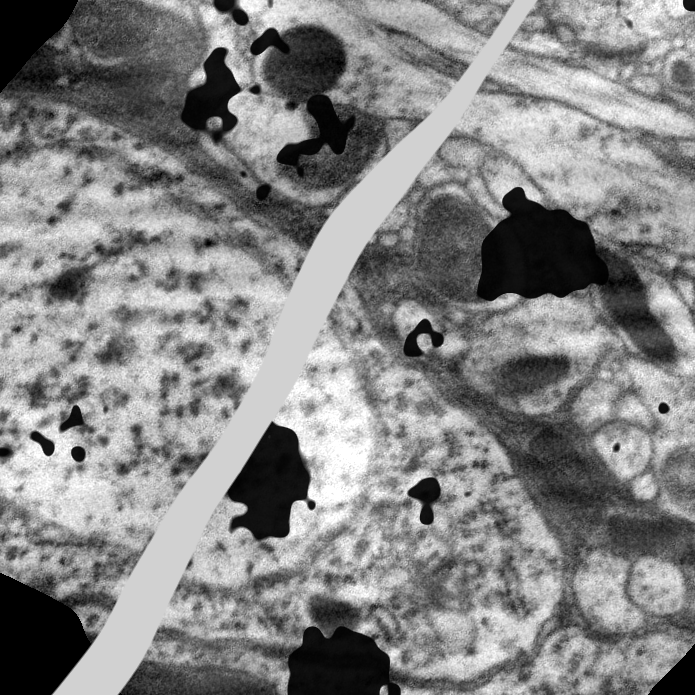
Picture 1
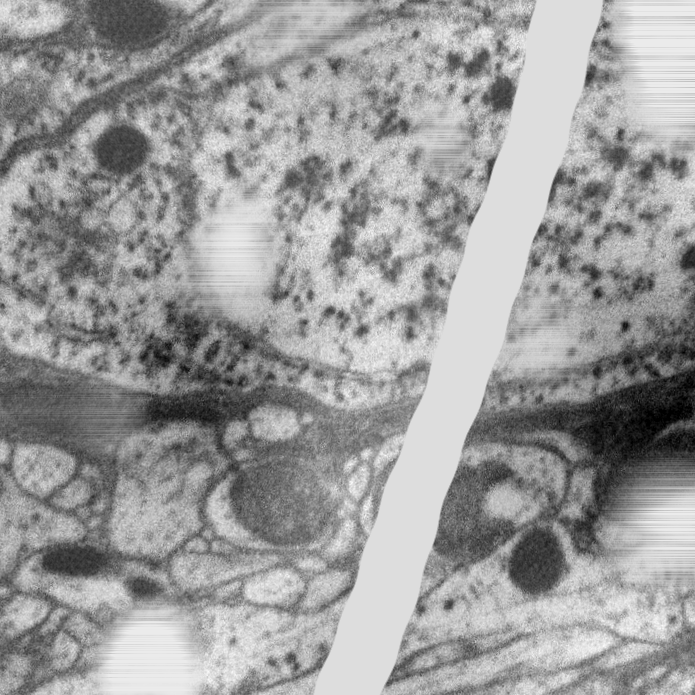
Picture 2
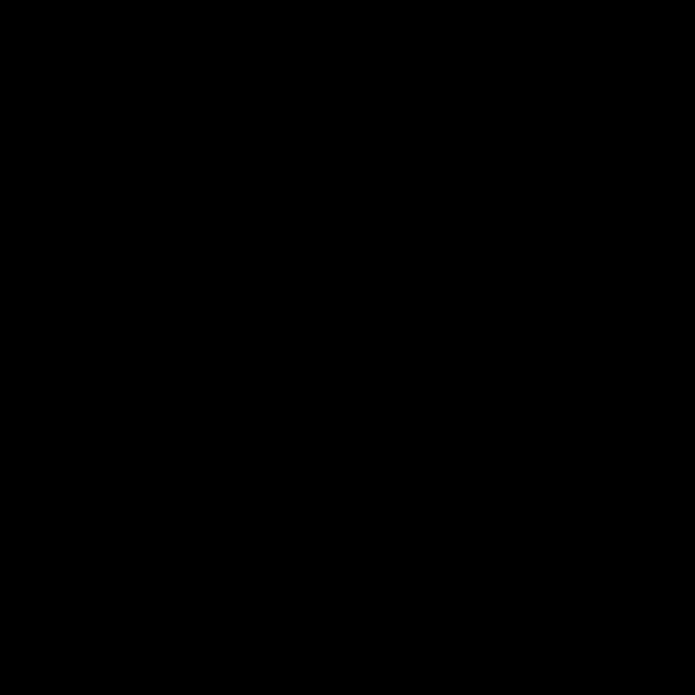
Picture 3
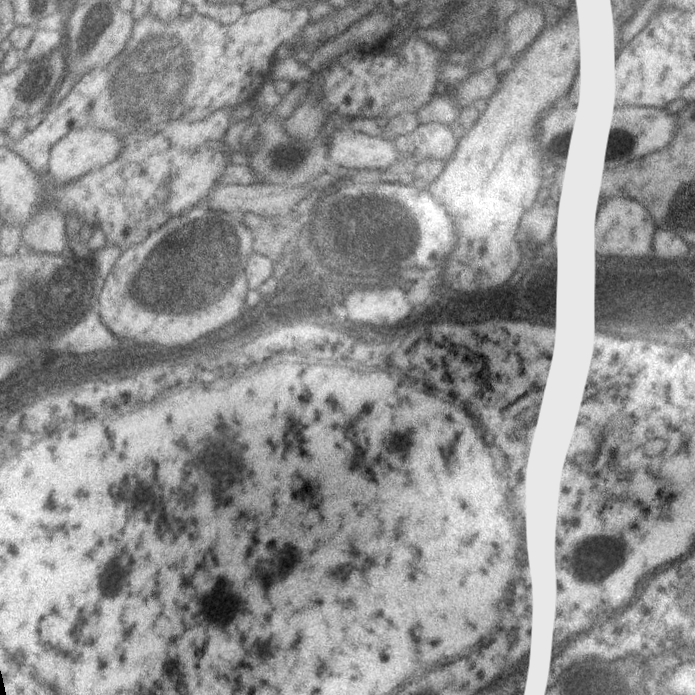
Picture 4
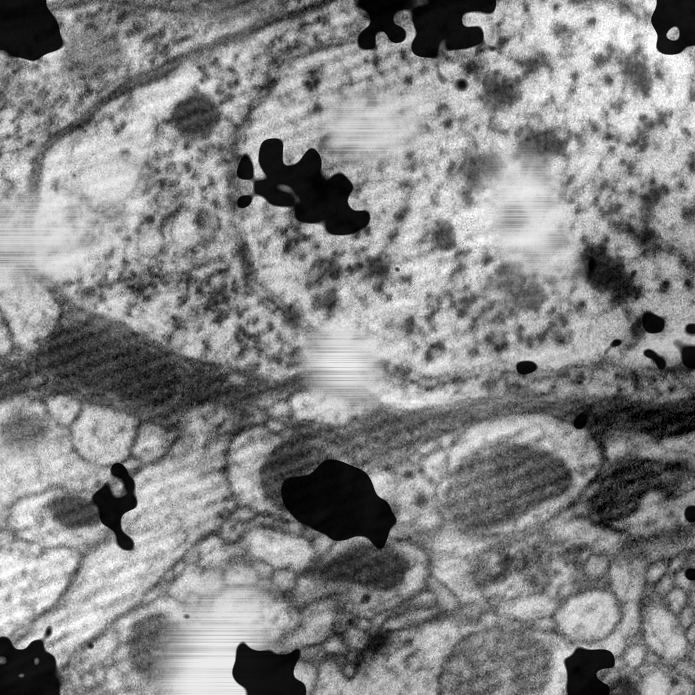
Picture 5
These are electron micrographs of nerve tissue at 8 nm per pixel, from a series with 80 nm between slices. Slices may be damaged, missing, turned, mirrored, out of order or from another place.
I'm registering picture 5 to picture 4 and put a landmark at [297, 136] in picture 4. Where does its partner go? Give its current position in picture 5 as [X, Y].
[356, 584]

